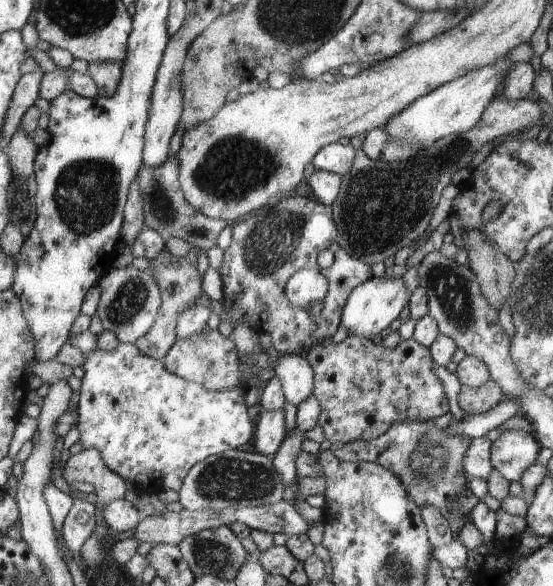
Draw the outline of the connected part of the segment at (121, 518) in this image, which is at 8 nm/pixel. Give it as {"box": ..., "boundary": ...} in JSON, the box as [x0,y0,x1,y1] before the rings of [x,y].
{"box":[99,498,143,532],"boundary":[[[125,498],[113,500],[99,508],[105,524],[115,532],[133,530],[143,518],[139,510]]]}

